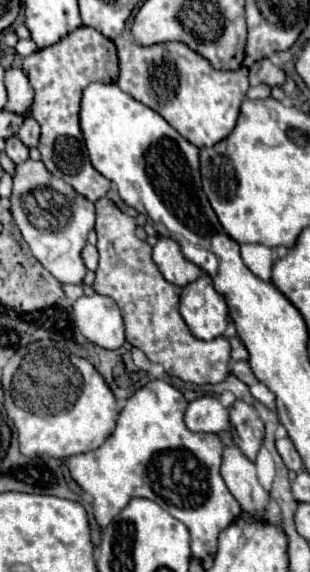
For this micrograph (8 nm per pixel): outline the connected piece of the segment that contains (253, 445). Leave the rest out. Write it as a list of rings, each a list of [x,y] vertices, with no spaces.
[[[237,399],[229,409],[229,421],[231,421],[233,443],[243,451],[243,455],[247,455],[247,459],[255,461],[257,451],[263,445],[263,433],[265,433],[257,409]]]

